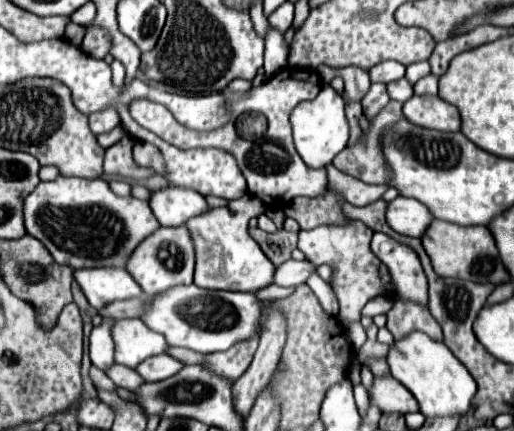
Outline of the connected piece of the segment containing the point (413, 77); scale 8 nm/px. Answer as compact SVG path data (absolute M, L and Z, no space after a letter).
M418 61L418 63L412 63L412 65L406 67L406 75L404 77L408 77L408 81L414 85L418 79L422 79L428 73L430 73L428 61Z

